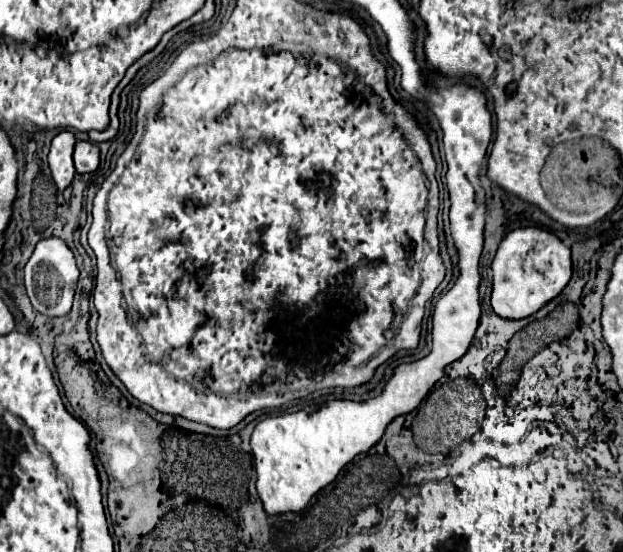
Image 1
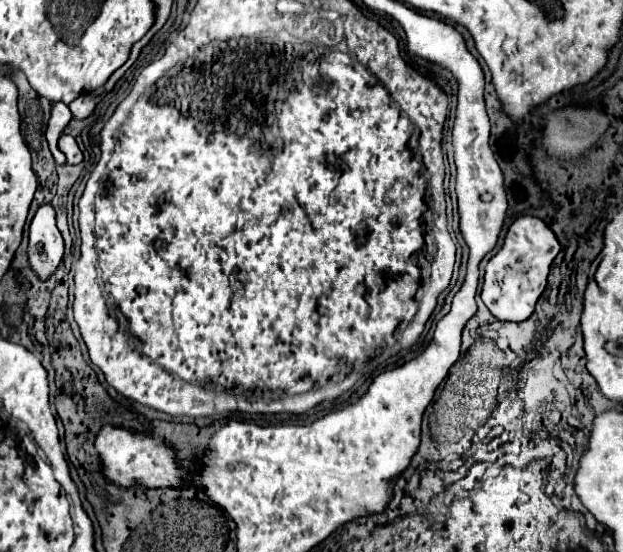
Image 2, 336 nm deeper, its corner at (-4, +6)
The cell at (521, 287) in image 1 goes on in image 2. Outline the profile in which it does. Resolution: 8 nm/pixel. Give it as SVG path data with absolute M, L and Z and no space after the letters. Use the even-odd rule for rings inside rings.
M531 215L517 217L509 227L503 247L489 259L485 267L485 281L481 299L487 309L499 321L525 321L535 311L535 303L547 287L547 277L553 259L559 253L559 241L555 233L539 219Z

